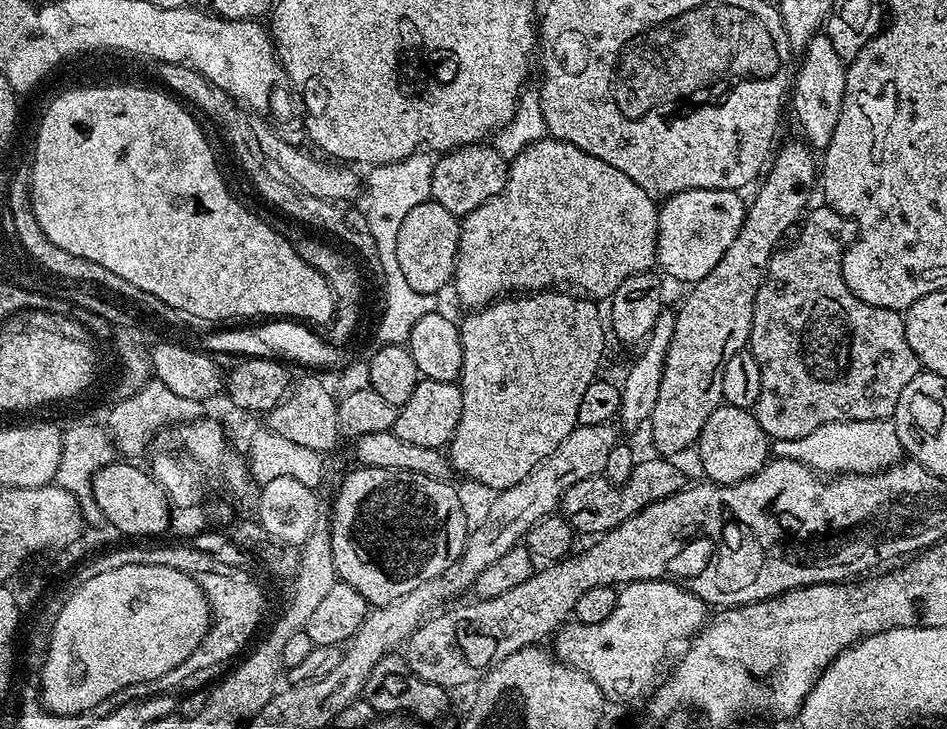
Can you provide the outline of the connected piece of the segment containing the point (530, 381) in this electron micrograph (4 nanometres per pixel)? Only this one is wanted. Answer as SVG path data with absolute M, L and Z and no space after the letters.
M549 290L547 292L533 292L531 294L516 294L511 298L493 300L492 303L487 304L485 308L469 311L467 313L468 317L466 317L464 321L462 319L459 321L458 327L460 330L460 337L462 338L462 352L464 354L463 369L460 371L460 379L458 381L460 385L460 393L462 394L462 418L458 422L455 434L452 436L451 444L447 445L446 448L447 459L450 461L451 467L455 469L455 471L457 468L462 475L469 476L470 479L477 480L480 484L485 484L486 487L492 488L491 490L503 490L505 488L509 488L510 486L514 486L518 482L522 482L531 472L535 470L535 468L539 468L549 456L556 455L556 451L558 450L560 443L563 442L563 440L567 438L576 427L578 427L576 419L578 418L578 406L582 402L582 394L586 394L586 386L590 386L595 382L595 380L597 380L599 372L596 371L599 370L600 363L604 360L604 332L606 336L606 324L605 321L604 324L600 321L600 312L595 307L599 308L591 299L581 298L576 294L569 294L564 290Z

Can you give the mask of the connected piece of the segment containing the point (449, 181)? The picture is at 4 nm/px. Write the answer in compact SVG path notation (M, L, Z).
M491 143L466 144L445 152L432 165L432 199L436 200L450 214L463 218L478 210L488 200L503 192L508 181L509 161L499 147L491 148Z

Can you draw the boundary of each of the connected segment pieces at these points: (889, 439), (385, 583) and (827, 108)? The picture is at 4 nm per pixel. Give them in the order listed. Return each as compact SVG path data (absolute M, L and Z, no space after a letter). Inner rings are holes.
M892 418L886 420L839 420L838 422L830 422L826 426L818 426L818 430L814 430L802 438L775 441L774 452L779 459L797 460L808 468L815 468L821 474L853 472L863 476L869 476L871 472L878 472L890 468L894 464L899 464L905 455L904 447L898 442L895 419Z
M356 466L356 469L341 482L340 493L337 494L336 501L332 504L332 524L330 523L332 561L336 567L337 577L343 583L353 587L372 606L398 602L398 598L410 594L412 590L418 590L436 582L432 580L438 579L451 564L453 567L459 561L460 555L464 553L464 547L468 545L468 537L470 535L470 523L468 524L468 516L464 513L464 504L460 501L460 496L456 493L455 486L448 483L447 479L435 480L429 476L414 474L406 470L378 470L377 468Z
M817 34L808 40L802 49L802 56L804 58L801 62L799 59L790 84L790 112L792 108L804 131L803 139L813 149L823 150L830 146L830 138L834 138L834 126L838 126L838 114L842 114L842 98L846 94L846 61L838 58L826 34Z

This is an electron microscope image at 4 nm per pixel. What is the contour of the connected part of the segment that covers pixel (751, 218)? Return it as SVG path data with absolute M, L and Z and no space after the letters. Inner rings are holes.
M799 143L788 144L775 153L762 183L755 189L756 197L747 205L744 225L738 238L734 238L734 246L722 254L722 262L706 278L687 289L688 297L675 309L674 338L664 359L658 402L654 402L650 421L652 444L661 457L675 457L675 452L684 452L699 441L706 418L723 401L722 370L726 370L726 362L749 347L752 311L764 271L783 231L801 223L809 207L812 183L818 180L818 160L812 157L813 149Z

